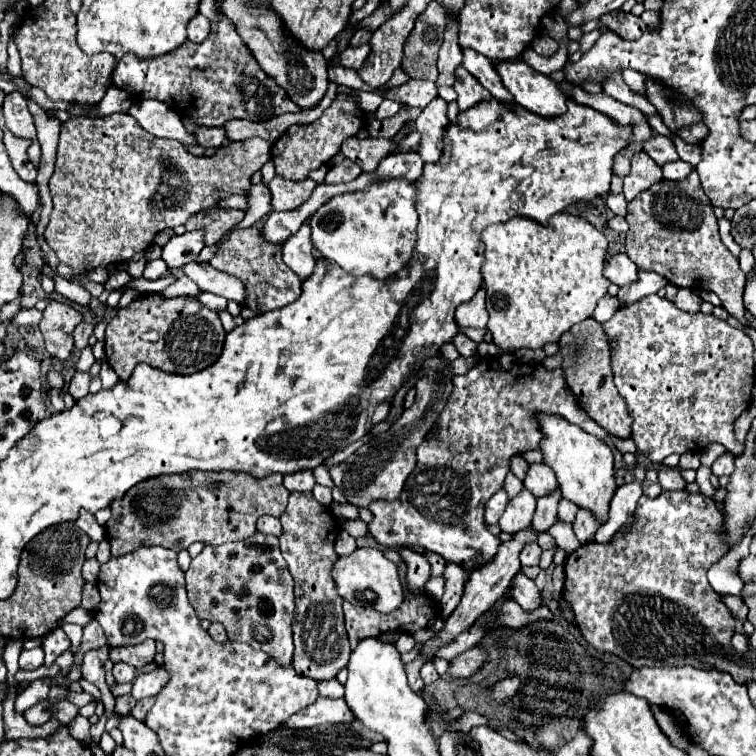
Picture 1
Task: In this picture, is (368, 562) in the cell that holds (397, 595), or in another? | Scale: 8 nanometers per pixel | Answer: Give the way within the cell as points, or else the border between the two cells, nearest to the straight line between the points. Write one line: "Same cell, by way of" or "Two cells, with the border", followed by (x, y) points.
Same cell, by way of (392, 598)

